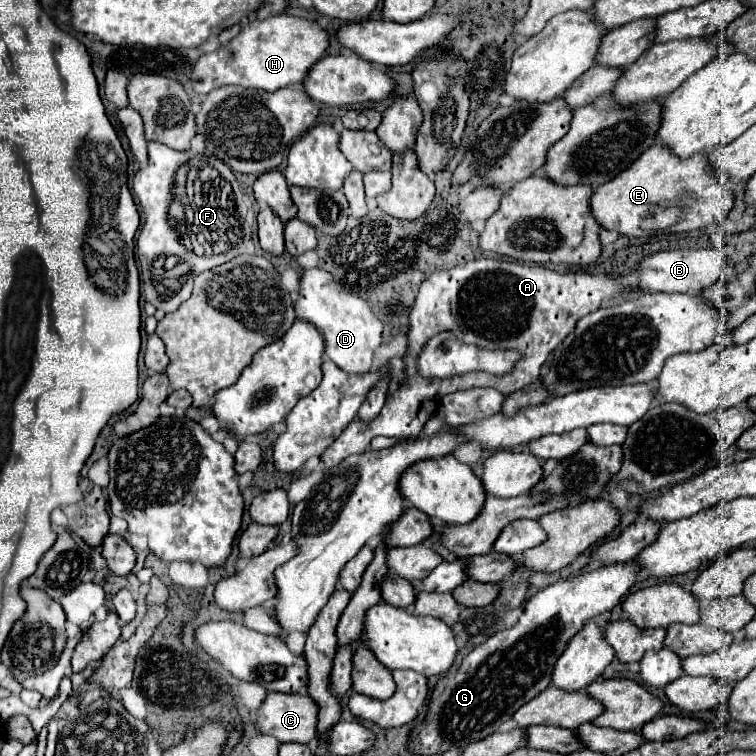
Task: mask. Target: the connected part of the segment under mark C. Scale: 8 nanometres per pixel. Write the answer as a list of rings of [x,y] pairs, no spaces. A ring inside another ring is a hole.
[[[269,692],[263,704],[257,708],[257,728],[261,734],[275,736],[279,742],[301,742],[307,744],[315,738],[317,726],[317,704],[307,694],[281,694]]]

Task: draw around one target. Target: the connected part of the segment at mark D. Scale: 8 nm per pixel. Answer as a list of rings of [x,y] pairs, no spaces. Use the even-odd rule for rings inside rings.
[[[305,268],[299,278],[297,298],[295,298],[295,316],[305,320],[317,330],[323,332],[325,340],[325,356],[333,360],[339,368],[347,372],[369,372],[373,366],[373,352],[381,344],[383,324],[371,314],[371,308],[363,298],[355,294],[347,294],[327,270],[321,268]]]

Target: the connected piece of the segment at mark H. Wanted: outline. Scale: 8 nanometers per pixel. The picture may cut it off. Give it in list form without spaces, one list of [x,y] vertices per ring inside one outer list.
[[[277,14],[269,18],[255,18],[225,46],[215,52],[201,54],[201,58],[191,68],[193,90],[201,96],[209,94],[221,86],[243,86],[273,92],[277,88],[301,84],[307,70],[325,56],[329,46],[327,32],[311,20],[295,18],[287,14]]]

